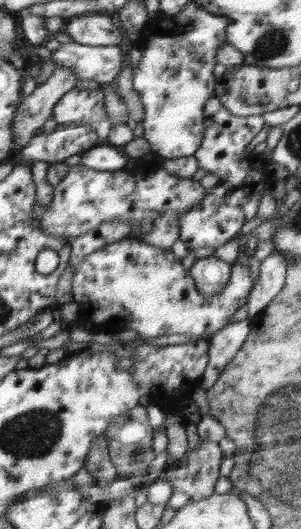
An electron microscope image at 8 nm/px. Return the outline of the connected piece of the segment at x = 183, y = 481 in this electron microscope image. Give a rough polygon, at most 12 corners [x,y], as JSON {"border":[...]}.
{"border":[[201,442],[161,479],[172,485],[176,511],[214,493],[222,451]]}

